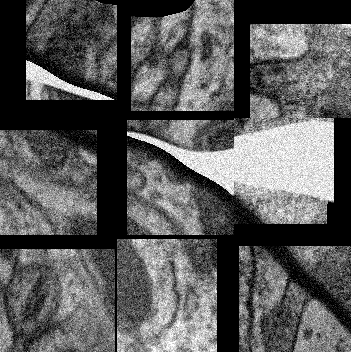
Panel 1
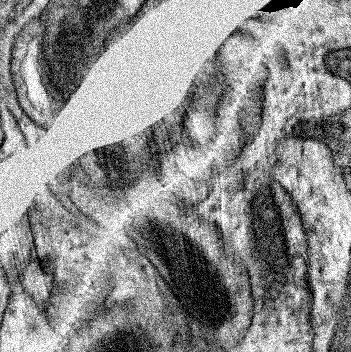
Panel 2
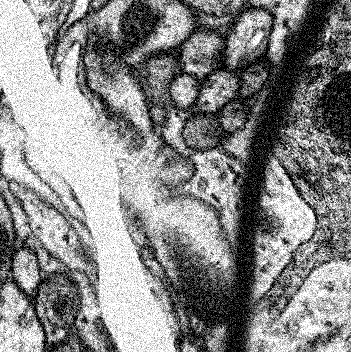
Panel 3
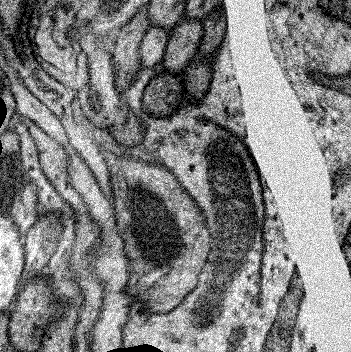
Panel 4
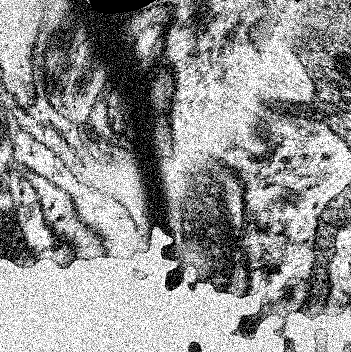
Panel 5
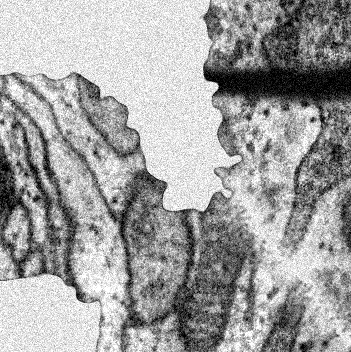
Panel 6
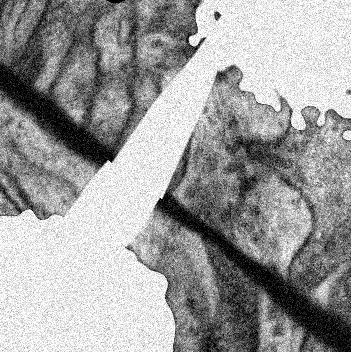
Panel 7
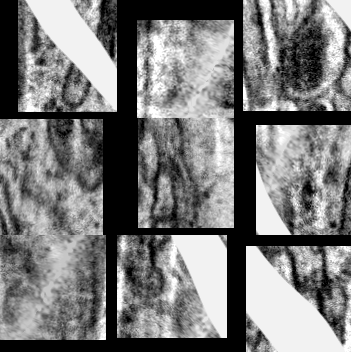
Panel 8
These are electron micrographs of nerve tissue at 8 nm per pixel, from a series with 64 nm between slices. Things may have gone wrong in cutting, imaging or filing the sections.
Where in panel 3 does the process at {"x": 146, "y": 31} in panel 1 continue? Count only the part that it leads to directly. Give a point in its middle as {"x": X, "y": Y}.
{"x": 201, "y": 58}

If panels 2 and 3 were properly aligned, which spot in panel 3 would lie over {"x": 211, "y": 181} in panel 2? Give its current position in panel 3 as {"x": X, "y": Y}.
{"x": 196, "y": 155}

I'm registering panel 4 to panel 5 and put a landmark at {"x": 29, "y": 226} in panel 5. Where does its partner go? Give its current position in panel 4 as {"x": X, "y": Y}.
{"x": 29, "y": 172}

